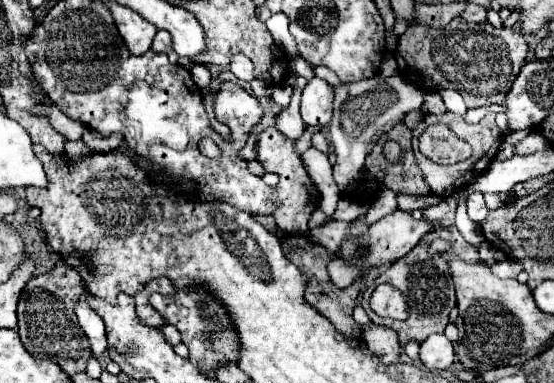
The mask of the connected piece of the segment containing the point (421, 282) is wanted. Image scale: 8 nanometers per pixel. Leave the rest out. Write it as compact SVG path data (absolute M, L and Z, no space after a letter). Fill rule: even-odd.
M442 228L424 235L424 239L420 239L420 243L410 251L406 253L402 259L398 259L396 263L392 263L382 275L378 275L374 279L374 285L370 285L366 291L364 291L364 299L362 299L362 305L368 313L368 317L378 323L378 325L386 325L386 327L392 327L398 331L398 337L400 337L400 345L404 347L406 343L410 341L416 341L416 343L422 343L428 335L432 333L444 333L446 325L448 325L448 315L450 311L456 307L456 297L454 297L454 283L452 283L452 277L448 273L448 263L454 257L458 257L463 261L469 263L476 263L479 261L478 249L474 245L464 240L464 237L460 235L460 231L454 228ZM434 239L446 239L450 242L451 249L446 253L440 253L440 255L430 255L428 249L432 245ZM378 283L390 283L392 287L398 287L404 295L404 299L408 301L408 319L406 321L396 321L396 319L390 319L390 317L378 317L370 305L368 305L368 299L370 299L370 289L374 289Z

